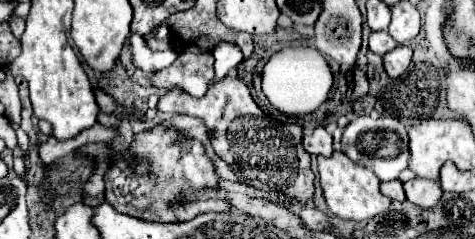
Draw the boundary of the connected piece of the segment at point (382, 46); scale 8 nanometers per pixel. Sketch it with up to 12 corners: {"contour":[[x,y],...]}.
{"contour":[[371,32],[369,50],[379,56],[391,52],[389,32]]}

